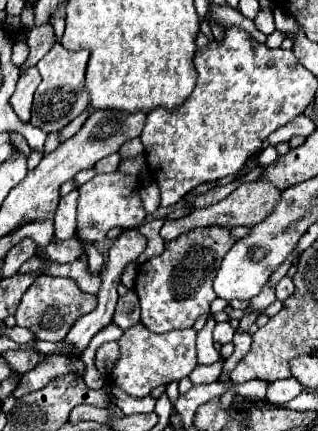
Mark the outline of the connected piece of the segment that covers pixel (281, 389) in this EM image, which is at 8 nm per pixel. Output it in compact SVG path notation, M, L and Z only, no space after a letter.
M286 378L286 380L272 382L272 384L268 386L266 398L268 398L270 402L276 402L276 404L286 404L288 400L296 398L300 392L302 392L302 386L298 386L294 378Z

